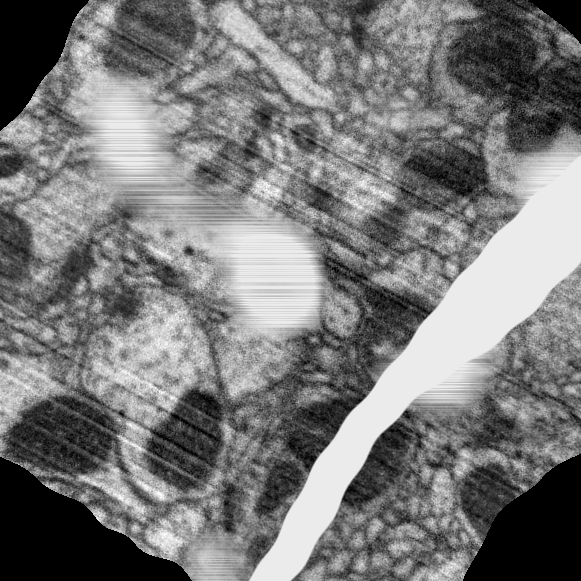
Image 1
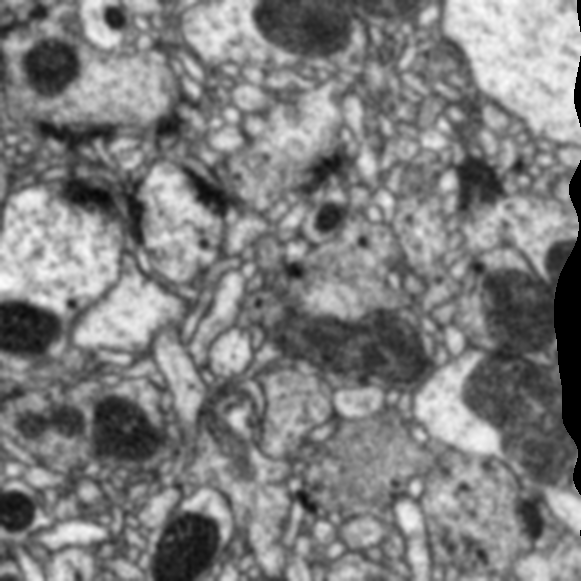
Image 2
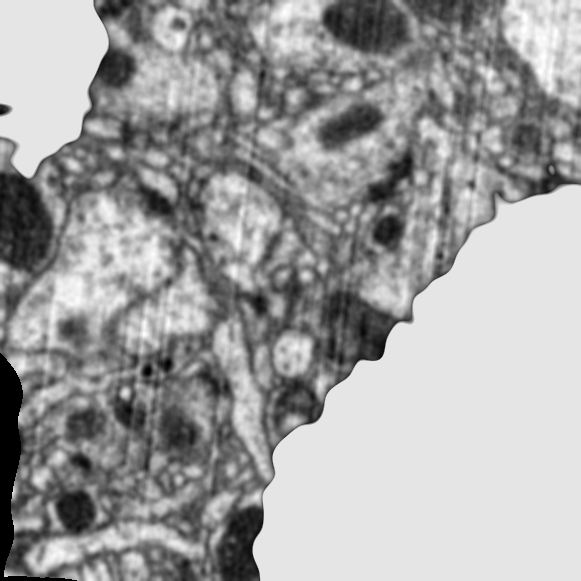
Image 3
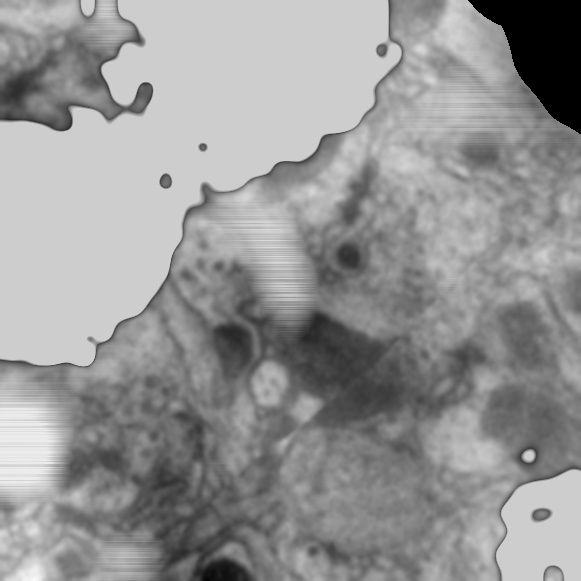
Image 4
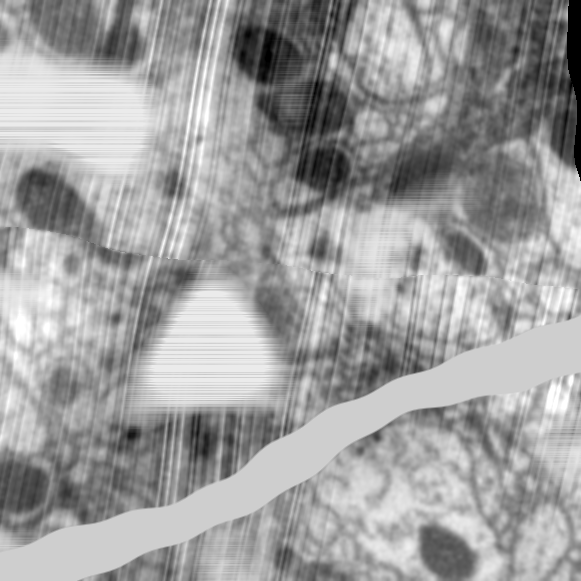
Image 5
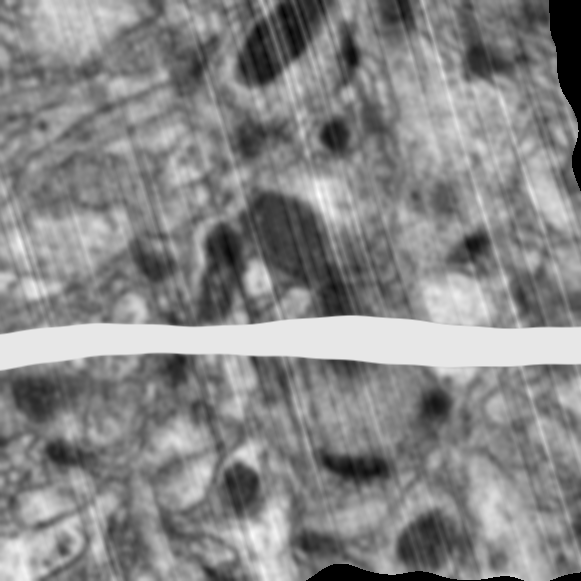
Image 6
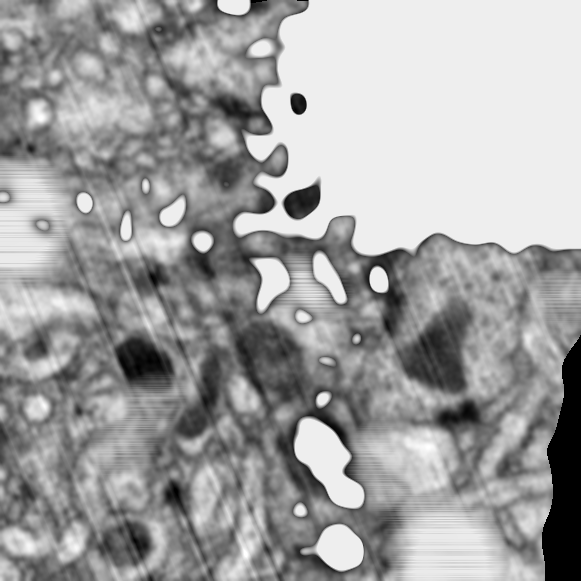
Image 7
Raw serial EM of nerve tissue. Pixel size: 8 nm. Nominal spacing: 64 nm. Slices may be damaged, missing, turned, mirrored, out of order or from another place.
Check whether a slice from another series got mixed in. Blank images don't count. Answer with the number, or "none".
5

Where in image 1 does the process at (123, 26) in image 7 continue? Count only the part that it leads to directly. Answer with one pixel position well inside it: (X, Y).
(23, 132)

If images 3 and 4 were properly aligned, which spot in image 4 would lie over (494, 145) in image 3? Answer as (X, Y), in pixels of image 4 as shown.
(451, 154)

